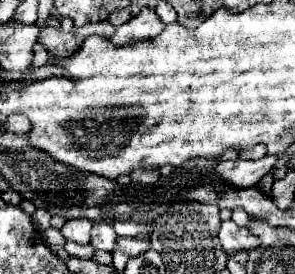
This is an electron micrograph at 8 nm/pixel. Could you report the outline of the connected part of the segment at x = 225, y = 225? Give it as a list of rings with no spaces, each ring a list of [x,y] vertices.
[[[232,220],[222,222],[218,238],[220,238],[220,242],[224,246],[224,252],[228,256],[234,254],[234,252],[240,252],[240,250],[252,250],[252,248],[260,246],[258,236],[254,236],[246,226],[234,224]]]

